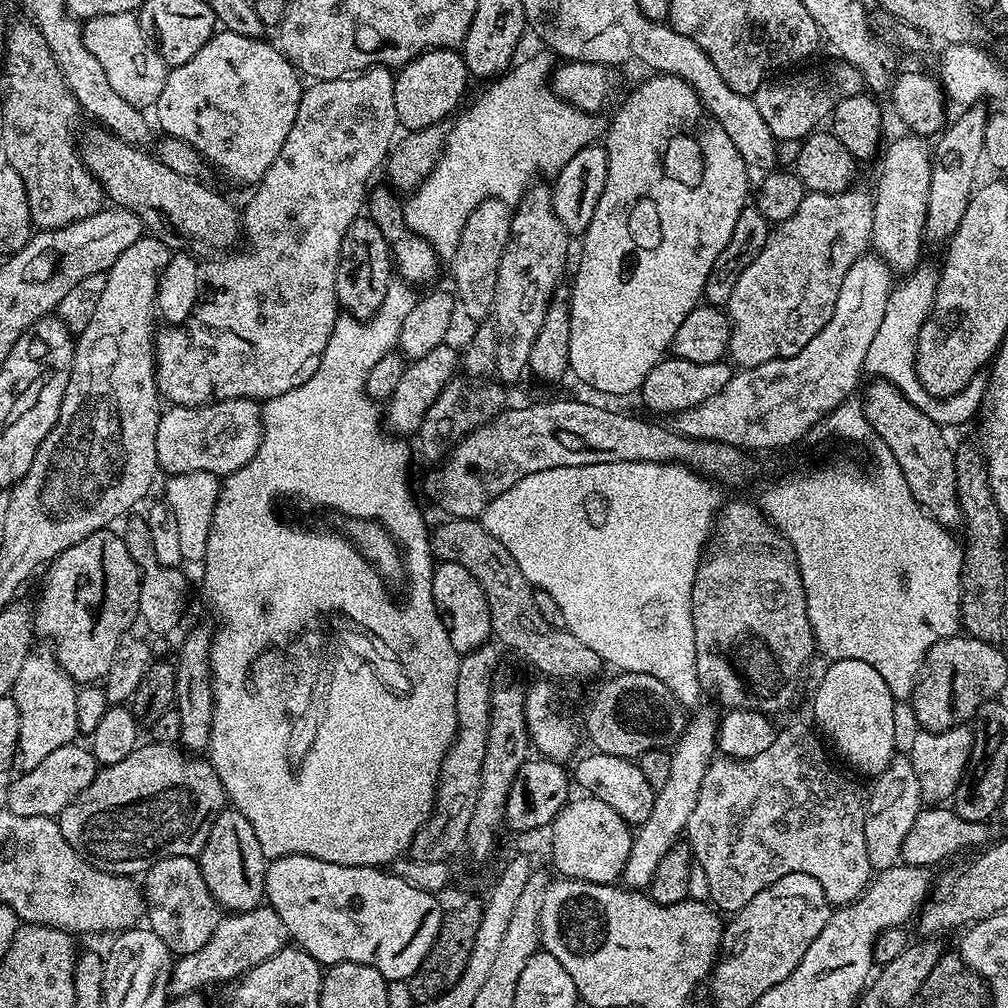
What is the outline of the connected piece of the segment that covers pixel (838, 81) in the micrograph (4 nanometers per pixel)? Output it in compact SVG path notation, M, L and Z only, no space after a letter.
M840 60L836 63L838 64L831 68L825 82L815 82L814 79L808 76L788 76L778 80L770 78L758 88L753 96L753 100L764 119L764 123L768 125L770 132L772 132L777 141L786 139L802 140L809 133L815 131L821 125L819 123L823 119L825 121L831 115L834 106L837 105L837 102L842 97L852 97L854 94L863 91L865 83L861 72L856 67L850 66L846 61Z

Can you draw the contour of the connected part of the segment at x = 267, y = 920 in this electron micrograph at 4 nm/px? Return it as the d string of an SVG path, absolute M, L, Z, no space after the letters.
M261 906L225 915L218 922L218 930L210 934L210 939L206 941L206 946L202 946L202 950L194 950L194 954L181 956L173 963L168 991L172 996L185 996L204 990L207 984L227 985L235 982L254 970L254 966L266 962L266 958L274 958L278 950L289 947L289 944L286 922L282 922L282 918L278 918L272 908Z

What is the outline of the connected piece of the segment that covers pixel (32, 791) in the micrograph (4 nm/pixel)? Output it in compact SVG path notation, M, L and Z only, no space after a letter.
M80 742L58 746L58 750L42 758L34 770L19 773L20 777L8 788L6 807L14 814L22 814L26 818L59 817L60 812L66 810L66 806L70 806L70 802L74 802L74 798L78 798L78 794L82 794L90 782L94 782L97 771L98 765L92 757L91 747L84 745L83 748Z

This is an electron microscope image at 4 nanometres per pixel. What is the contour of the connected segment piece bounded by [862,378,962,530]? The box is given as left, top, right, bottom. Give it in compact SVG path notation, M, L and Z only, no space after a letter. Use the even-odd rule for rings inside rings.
M876 378L864 392L862 407L868 427L876 440L884 444L894 454L902 474L906 478L906 486L910 486L910 494L919 502L921 508L939 522L942 527L952 530L961 523L960 503L956 497L956 479L954 478L954 448L946 435L935 424L929 413L915 408L899 388L889 380Z

